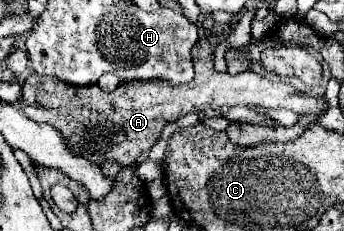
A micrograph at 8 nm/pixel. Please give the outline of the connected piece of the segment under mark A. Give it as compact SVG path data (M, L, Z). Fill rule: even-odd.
M203 32L195 44L191 58L195 66L195 78L187 86L171 88L163 82L125 82L115 92L103 92L99 86L69 86L55 77L32 74L25 78L21 90L21 108L23 112L41 124L51 124L61 130L63 140L77 156L91 160L95 166L103 162L115 162L119 166L135 164L145 150L151 150L159 140L165 124L175 122L177 118L189 112L201 112L203 116L215 116L219 108L231 106L261 106L261 108L289 108L297 114L323 114L327 102L321 98L311 98L297 92L291 84L271 82L255 72L247 74L219 74L213 68L213 50L219 44L215 32ZM67 116L83 116L81 122L69 122Z

